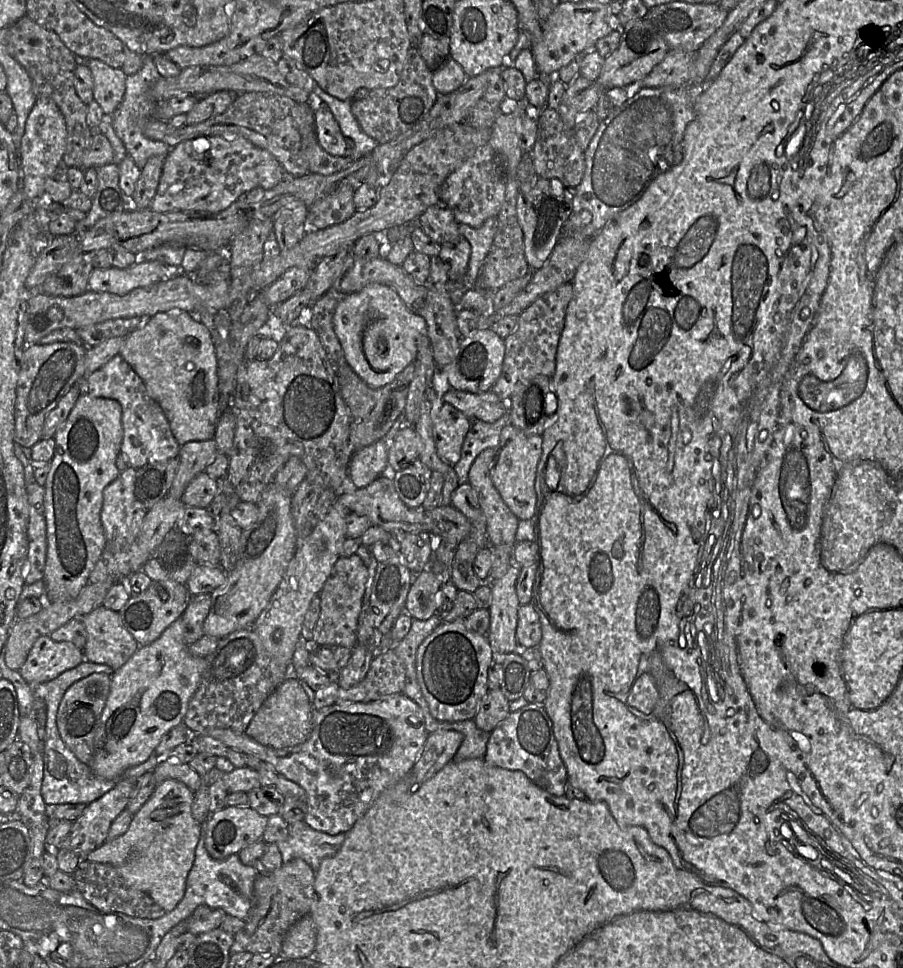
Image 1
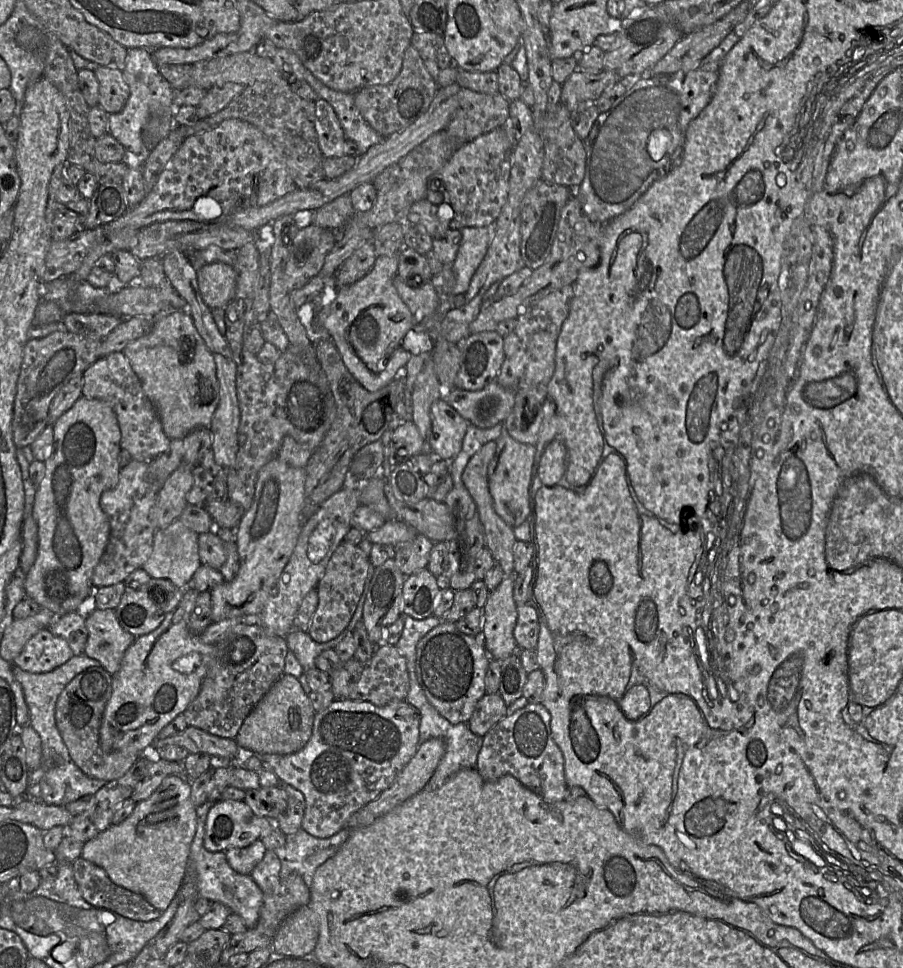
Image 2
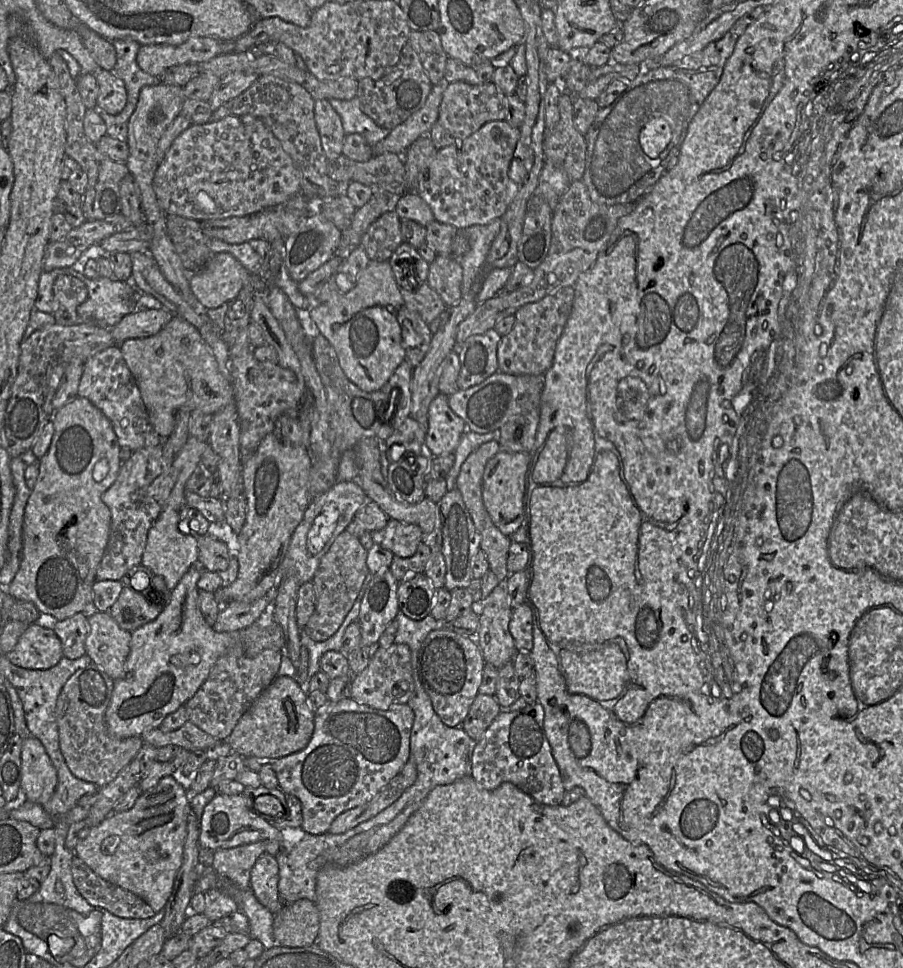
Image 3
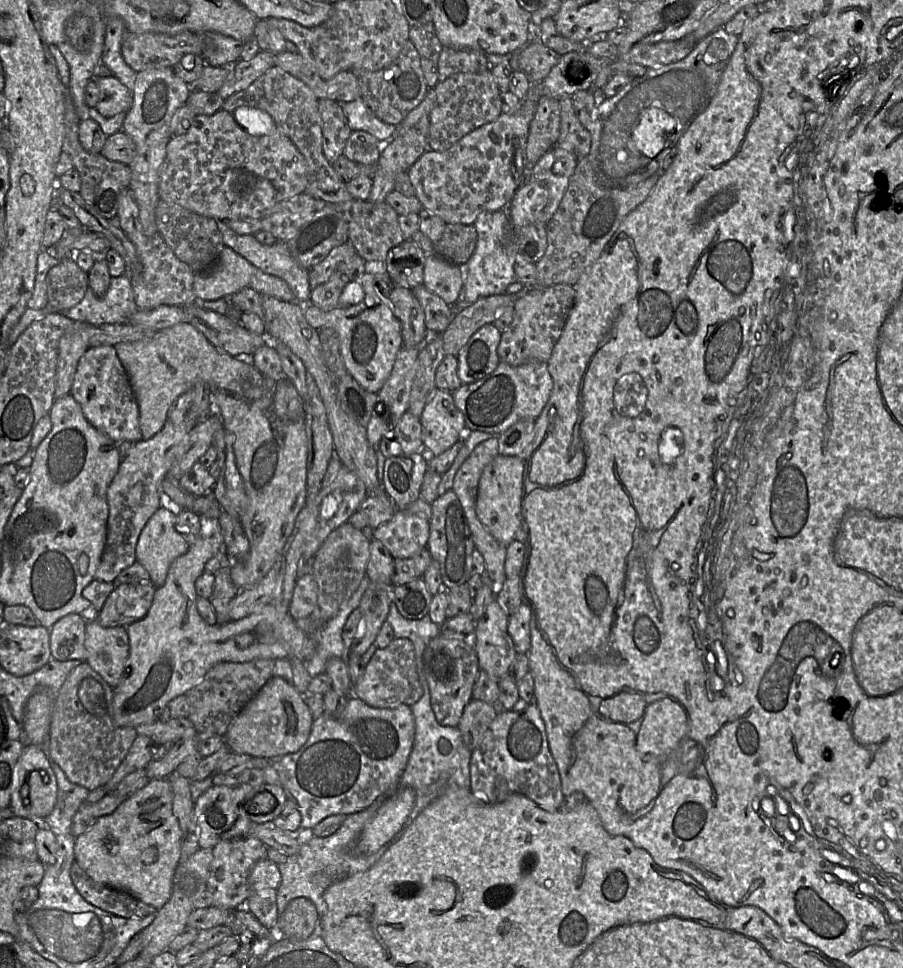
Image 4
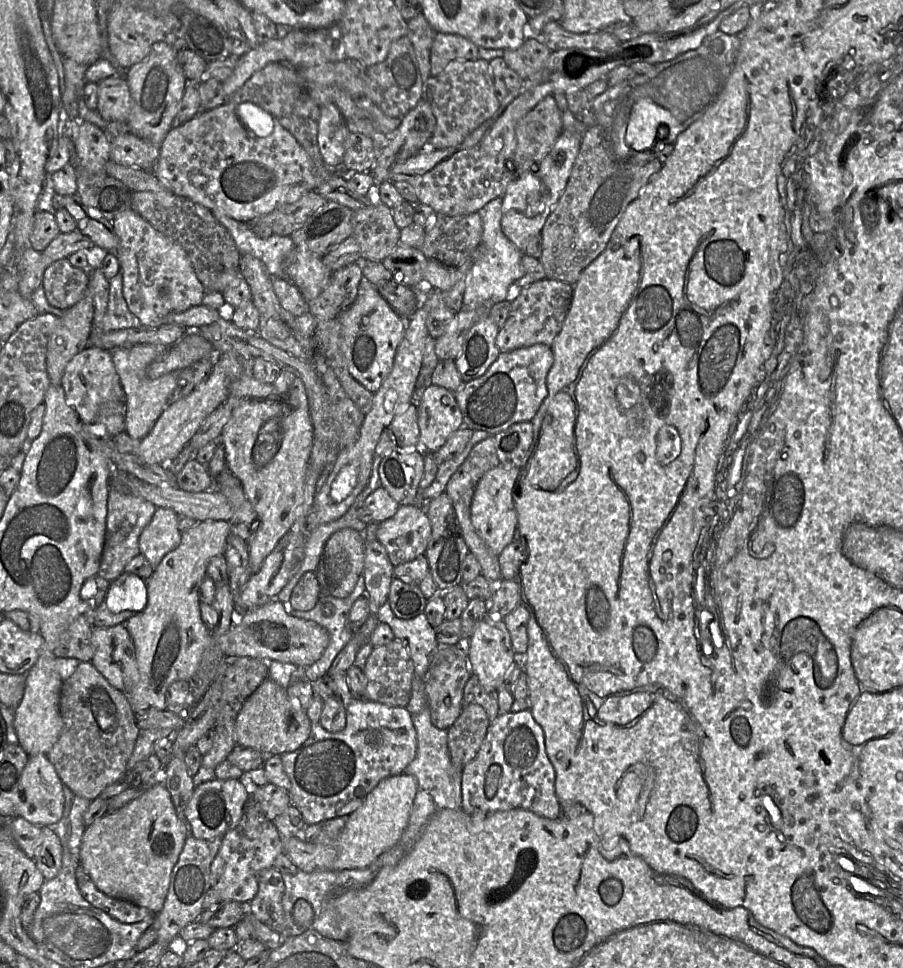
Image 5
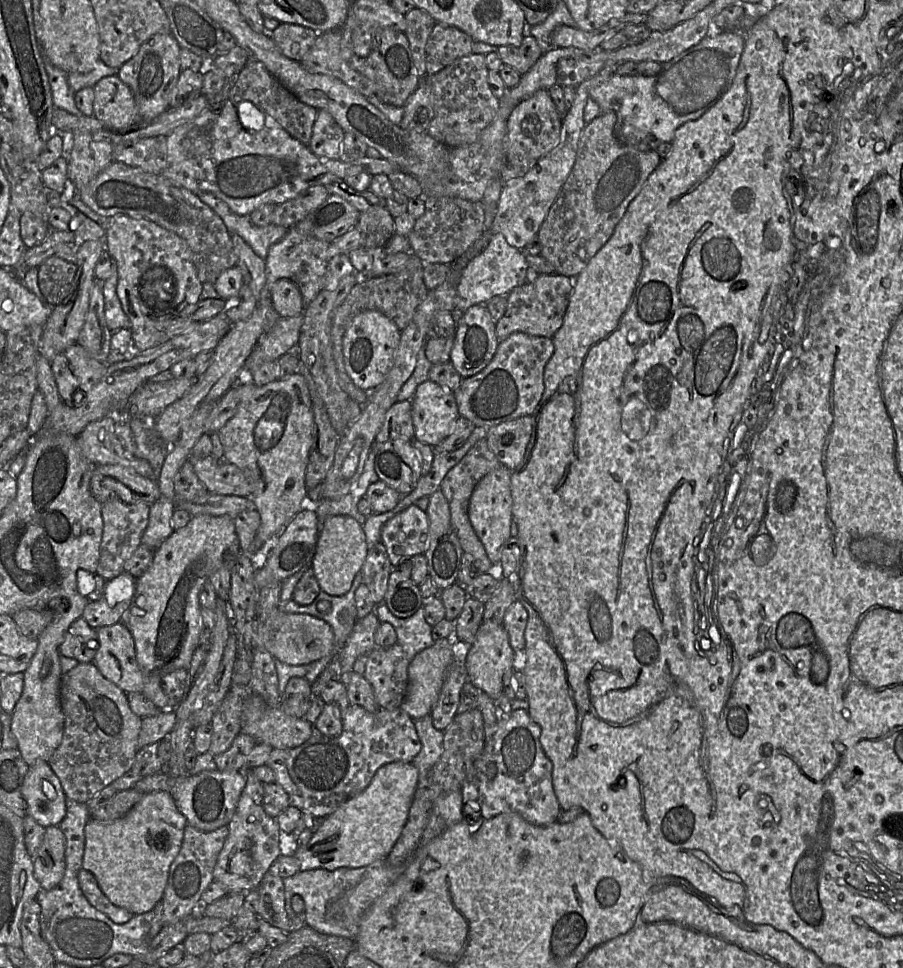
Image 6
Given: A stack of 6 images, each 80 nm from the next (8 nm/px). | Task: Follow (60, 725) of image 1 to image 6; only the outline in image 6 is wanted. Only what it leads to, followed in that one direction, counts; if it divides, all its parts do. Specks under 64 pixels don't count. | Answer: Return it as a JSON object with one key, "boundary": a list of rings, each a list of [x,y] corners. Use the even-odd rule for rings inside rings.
{"boundary":[[[93,662],[79,663],[62,675],[60,704],[64,716],[63,737],[48,763],[59,778],[66,797],[87,803],[96,793],[131,770],[139,750],[141,719],[131,711],[127,694],[106,679]]]}

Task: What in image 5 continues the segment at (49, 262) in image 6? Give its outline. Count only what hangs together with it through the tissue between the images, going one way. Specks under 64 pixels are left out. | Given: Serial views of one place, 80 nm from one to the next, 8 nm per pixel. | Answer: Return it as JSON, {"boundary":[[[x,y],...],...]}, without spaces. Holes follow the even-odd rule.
{"boundary":[[[62,258],[46,268],[41,286],[52,307],[69,309],[83,297],[88,279],[87,271],[73,266],[67,258]]]}

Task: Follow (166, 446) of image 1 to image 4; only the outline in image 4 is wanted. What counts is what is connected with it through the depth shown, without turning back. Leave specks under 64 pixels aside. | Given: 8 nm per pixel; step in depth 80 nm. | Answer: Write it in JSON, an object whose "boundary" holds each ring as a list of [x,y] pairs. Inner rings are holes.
{"boundary":[[[114,346],[88,347],[79,359],[70,395],[81,406],[82,412],[89,423],[97,430],[117,442],[131,443],[142,440],[139,426],[139,407],[129,382],[128,375],[117,356]]]}

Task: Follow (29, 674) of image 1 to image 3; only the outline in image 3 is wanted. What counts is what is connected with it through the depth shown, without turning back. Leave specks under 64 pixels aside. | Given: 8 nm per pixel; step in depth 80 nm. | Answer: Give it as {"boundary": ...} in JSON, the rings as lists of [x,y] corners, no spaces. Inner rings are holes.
{"boundary":[[[39,616],[5,656],[12,664],[24,669],[46,670],[56,665],[63,652],[60,639],[52,629],[52,621]]]}

